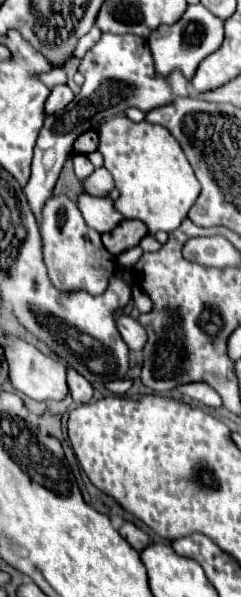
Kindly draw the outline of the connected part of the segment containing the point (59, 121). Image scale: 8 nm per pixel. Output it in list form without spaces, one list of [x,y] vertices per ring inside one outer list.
[[[102,34],[100,40],[80,60],[78,72],[84,74],[86,78],[80,94],[64,110],[54,112],[52,116],[46,116],[40,136],[36,140],[32,176],[28,184],[24,186],[24,194],[38,222],[42,220],[42,208],[46,200],[52,196],[52,188],[58,180],[58,174],[66,158],[72,154],[72,144],[82,132],[86,132],[88,128],[100,126],[106,118],[122,114],[130,106],[136,106],[142,112],[150,112],[152,108],[170,104],[178,96],[188,96],[188,80],[180,72],[174,72],[166,80],[158,78],[154,74],[152,56],[150,56],[150,48],[146,40],[132,34],[122,34],[122,36]]]

